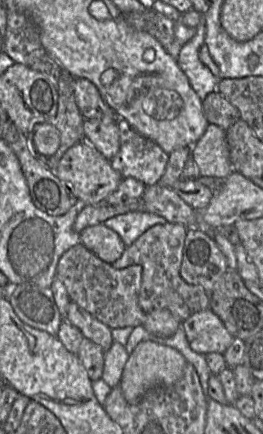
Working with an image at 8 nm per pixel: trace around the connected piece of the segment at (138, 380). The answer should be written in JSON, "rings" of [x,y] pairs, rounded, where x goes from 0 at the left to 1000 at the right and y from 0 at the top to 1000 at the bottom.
{"rings":[[[582,786],[532,788],[490,816],[464,857],[452,889],[471,917],[513,929],[574,896],[658,887],[696,864],[707,836],[700,820],[665,802]]]}

